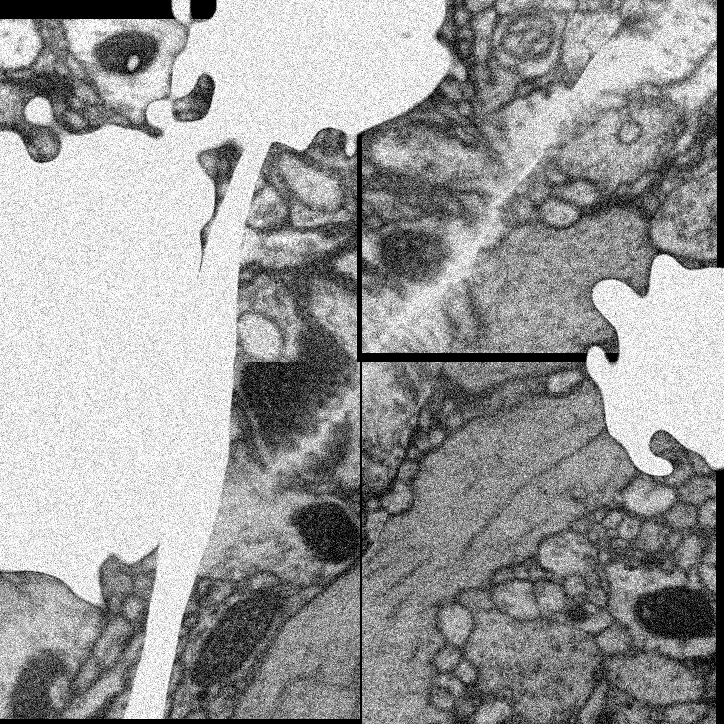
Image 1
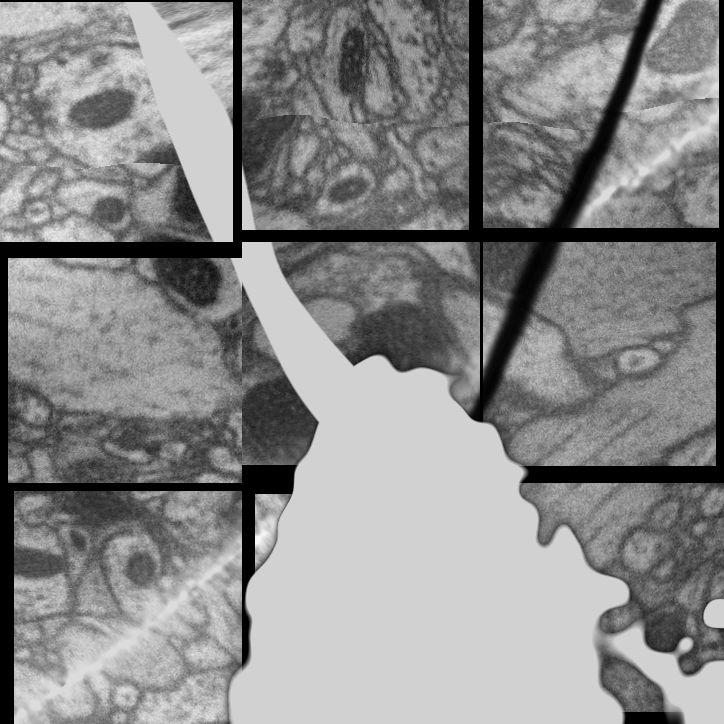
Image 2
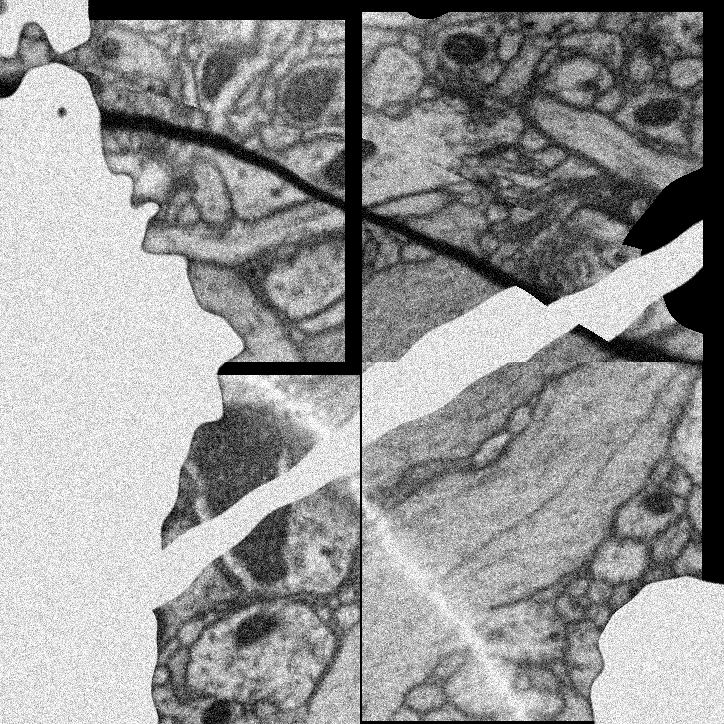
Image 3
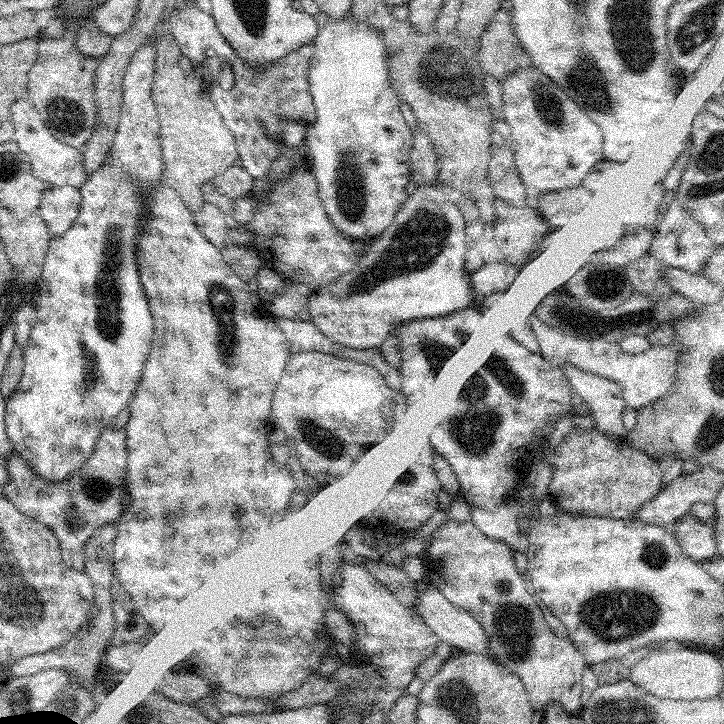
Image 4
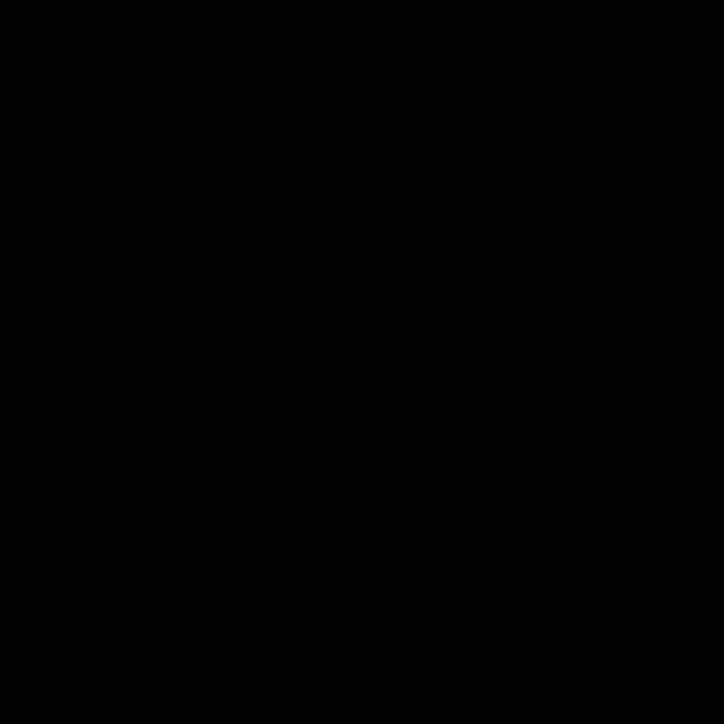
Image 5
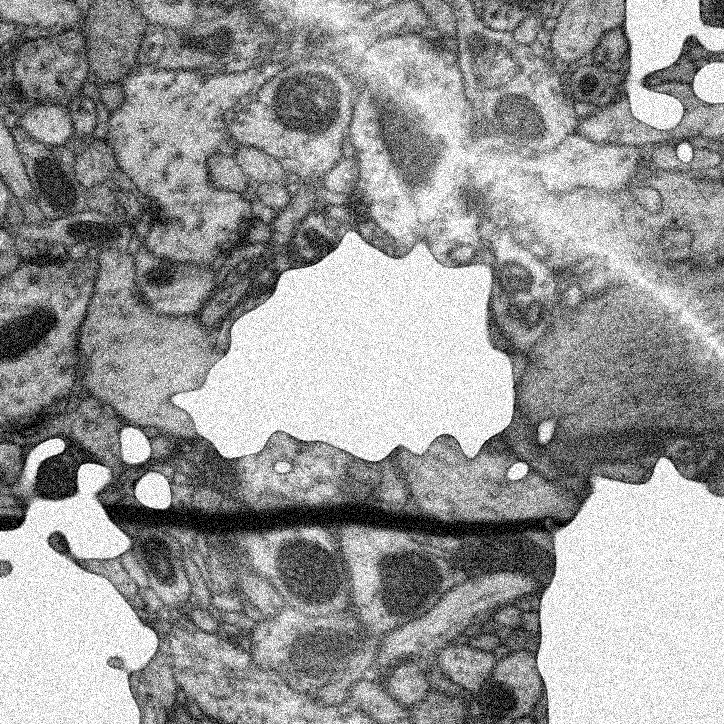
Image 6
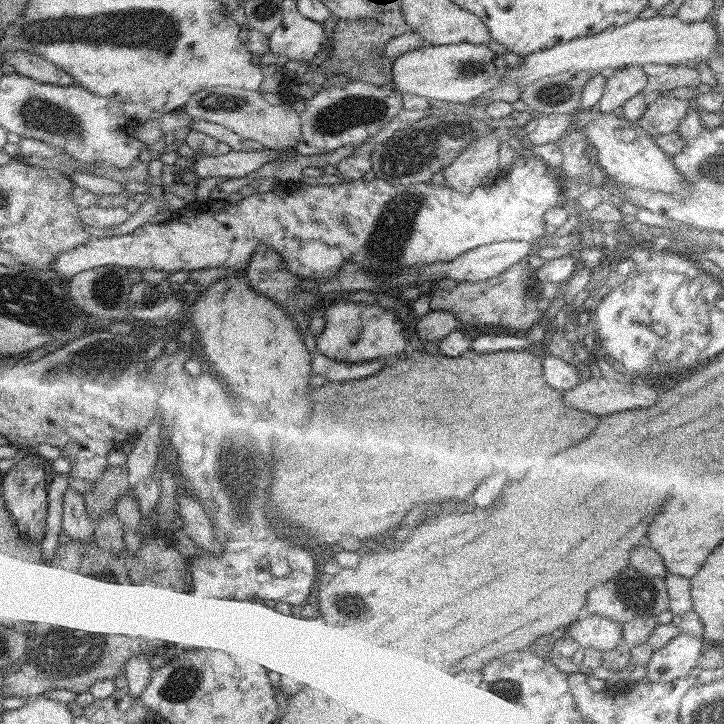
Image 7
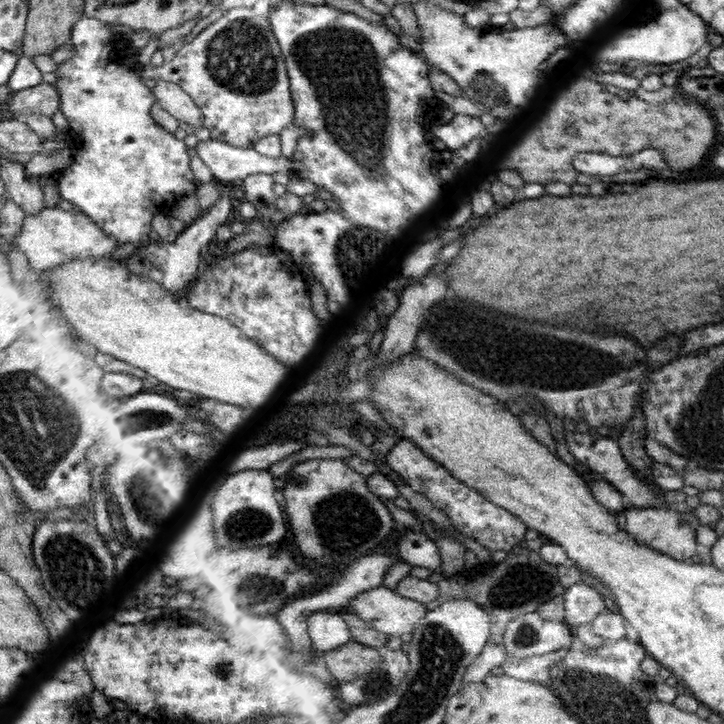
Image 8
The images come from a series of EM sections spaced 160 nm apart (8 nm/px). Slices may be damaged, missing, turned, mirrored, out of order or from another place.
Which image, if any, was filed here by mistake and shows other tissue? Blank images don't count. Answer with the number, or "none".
4

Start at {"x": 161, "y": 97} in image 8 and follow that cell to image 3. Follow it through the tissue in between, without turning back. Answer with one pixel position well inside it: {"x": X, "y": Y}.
{"x": 209, "y": 191}

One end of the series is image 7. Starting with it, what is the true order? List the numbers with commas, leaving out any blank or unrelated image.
7, 3, 1, 2, 6, 8

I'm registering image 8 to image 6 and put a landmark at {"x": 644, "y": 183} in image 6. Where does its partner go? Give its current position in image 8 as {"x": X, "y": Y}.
{"x": 571, "y": 106}

